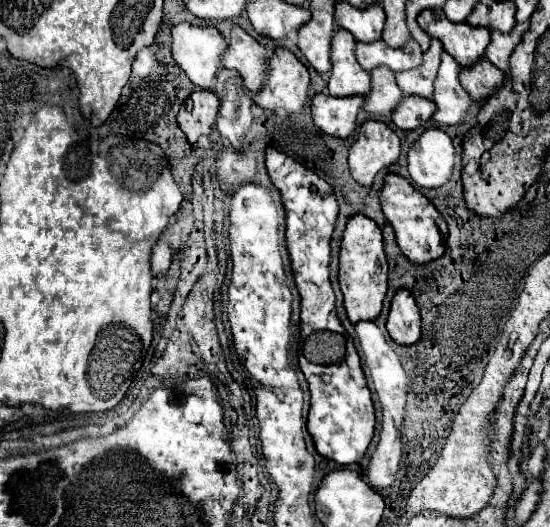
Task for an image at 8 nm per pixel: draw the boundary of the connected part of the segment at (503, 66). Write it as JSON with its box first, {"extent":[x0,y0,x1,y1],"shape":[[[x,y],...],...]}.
{"extent":[485,22,529,74],"shape":[[[529,22],[515,24],[513,32],[509,34],[491,30],[491,42],[489,42],[489,48],[485,50],[485,58],[493,62],[499,70],[509,74],[509,56],[515,50],[515,46],[521,42],[521,36],[527,32],[527,28],[529,28]]]}

